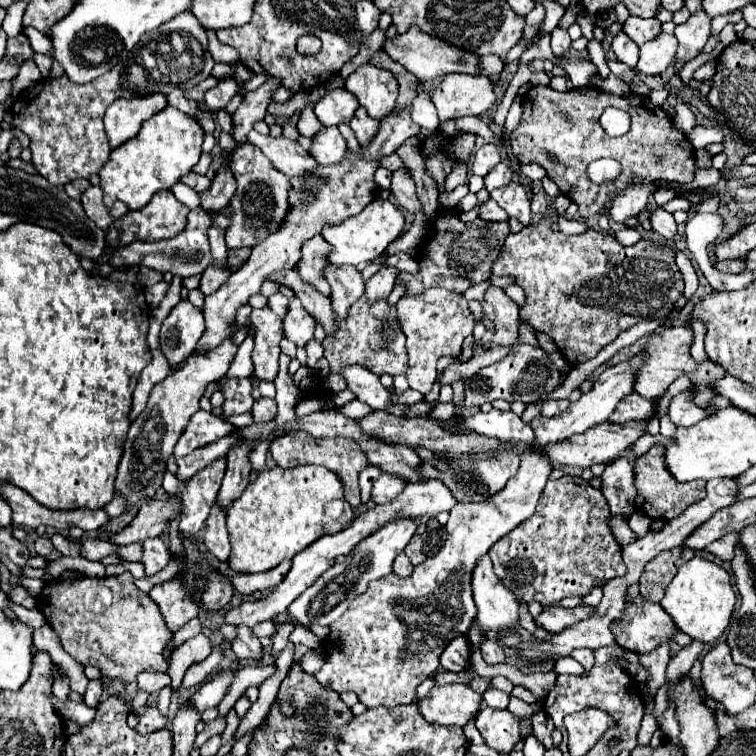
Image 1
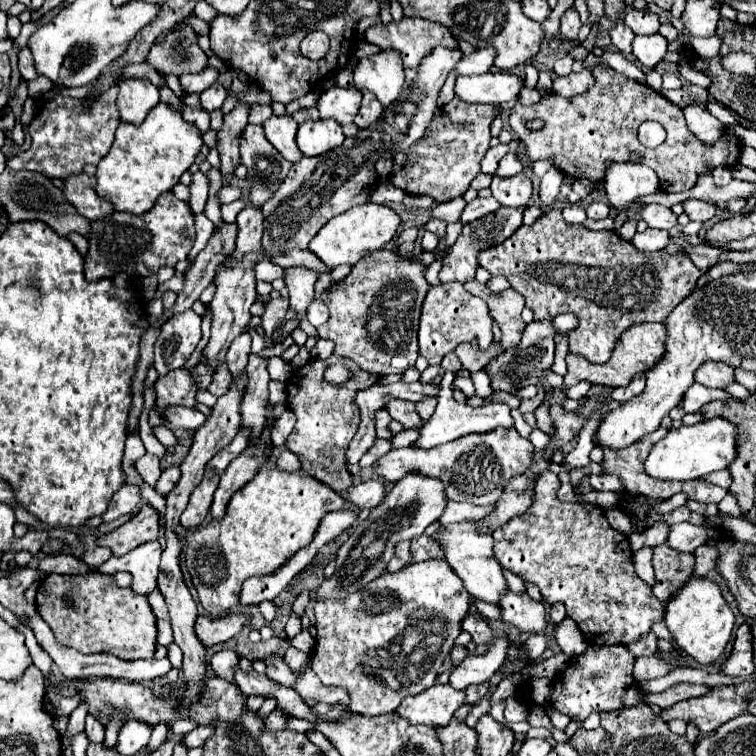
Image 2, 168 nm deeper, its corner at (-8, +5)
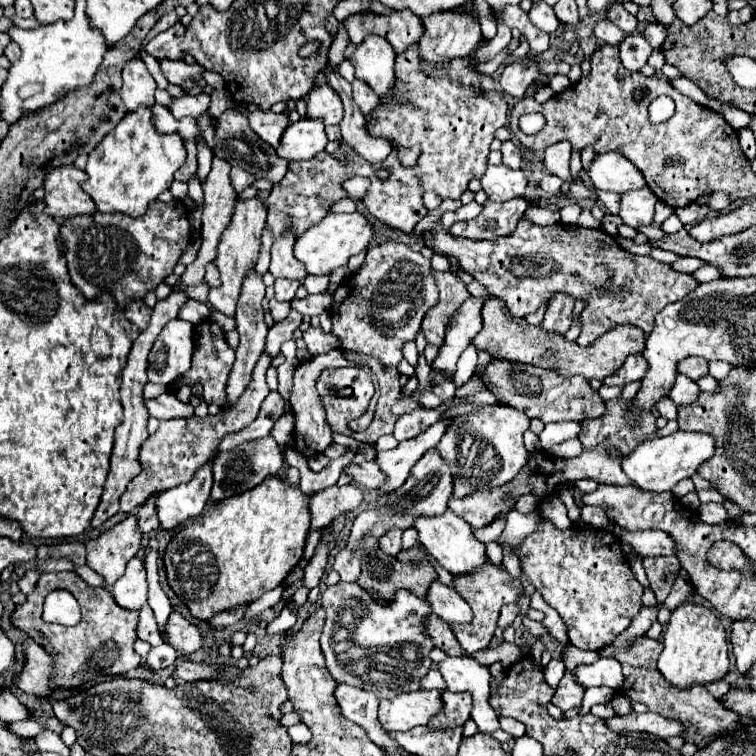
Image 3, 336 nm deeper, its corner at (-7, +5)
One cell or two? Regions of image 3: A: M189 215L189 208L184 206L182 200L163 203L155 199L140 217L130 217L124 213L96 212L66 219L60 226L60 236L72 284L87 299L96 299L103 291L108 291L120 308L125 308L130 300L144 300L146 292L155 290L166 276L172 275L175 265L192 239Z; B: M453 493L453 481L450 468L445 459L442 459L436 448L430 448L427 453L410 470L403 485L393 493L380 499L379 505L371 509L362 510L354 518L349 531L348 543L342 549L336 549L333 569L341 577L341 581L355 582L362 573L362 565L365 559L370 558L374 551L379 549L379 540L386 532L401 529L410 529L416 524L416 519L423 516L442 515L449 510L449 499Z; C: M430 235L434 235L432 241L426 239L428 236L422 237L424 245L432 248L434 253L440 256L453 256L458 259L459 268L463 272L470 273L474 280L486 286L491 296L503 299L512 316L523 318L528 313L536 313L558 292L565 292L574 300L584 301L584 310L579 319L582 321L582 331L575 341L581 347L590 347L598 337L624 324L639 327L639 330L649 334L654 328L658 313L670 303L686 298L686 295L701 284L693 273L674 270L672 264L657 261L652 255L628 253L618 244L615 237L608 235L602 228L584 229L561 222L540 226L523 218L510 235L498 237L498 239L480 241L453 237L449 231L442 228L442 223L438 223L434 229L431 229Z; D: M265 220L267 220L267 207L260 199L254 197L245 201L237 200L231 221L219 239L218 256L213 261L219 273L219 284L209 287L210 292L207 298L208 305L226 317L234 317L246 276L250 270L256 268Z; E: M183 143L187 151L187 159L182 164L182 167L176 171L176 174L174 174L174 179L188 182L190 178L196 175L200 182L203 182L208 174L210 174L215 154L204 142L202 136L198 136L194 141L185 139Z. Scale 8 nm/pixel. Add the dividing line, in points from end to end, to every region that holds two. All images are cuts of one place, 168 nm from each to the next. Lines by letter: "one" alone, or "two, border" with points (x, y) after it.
A: one
B: one
C: one
D: one
E: two, border (195, 140), (196, 157), (196, 174)

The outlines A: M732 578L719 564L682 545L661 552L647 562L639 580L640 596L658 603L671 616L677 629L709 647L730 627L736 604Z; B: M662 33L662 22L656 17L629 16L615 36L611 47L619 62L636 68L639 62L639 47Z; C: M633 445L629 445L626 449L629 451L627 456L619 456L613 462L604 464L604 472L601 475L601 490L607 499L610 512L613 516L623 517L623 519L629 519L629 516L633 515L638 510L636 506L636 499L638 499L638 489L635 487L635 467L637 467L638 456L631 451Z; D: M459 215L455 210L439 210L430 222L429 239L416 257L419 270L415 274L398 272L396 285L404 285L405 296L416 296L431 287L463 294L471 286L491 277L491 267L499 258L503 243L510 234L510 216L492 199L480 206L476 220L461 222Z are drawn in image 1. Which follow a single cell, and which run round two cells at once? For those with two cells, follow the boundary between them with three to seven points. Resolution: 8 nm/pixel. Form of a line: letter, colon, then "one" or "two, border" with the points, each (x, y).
A: two, border (696, 553), (678, 568), (672, 580), (664, 589), (661, 599), (657, 602)
B: two, border (619, 29), (629, 36), (639, 46)
C: one
D: two, border (479, 217), (487, 221), (507, 222)

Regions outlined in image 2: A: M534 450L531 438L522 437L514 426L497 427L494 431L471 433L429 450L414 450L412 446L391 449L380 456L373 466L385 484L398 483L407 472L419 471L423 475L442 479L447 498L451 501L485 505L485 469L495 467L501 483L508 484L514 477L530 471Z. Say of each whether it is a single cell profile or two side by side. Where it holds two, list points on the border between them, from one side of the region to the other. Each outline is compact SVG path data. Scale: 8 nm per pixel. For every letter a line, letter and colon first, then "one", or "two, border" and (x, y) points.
A: one

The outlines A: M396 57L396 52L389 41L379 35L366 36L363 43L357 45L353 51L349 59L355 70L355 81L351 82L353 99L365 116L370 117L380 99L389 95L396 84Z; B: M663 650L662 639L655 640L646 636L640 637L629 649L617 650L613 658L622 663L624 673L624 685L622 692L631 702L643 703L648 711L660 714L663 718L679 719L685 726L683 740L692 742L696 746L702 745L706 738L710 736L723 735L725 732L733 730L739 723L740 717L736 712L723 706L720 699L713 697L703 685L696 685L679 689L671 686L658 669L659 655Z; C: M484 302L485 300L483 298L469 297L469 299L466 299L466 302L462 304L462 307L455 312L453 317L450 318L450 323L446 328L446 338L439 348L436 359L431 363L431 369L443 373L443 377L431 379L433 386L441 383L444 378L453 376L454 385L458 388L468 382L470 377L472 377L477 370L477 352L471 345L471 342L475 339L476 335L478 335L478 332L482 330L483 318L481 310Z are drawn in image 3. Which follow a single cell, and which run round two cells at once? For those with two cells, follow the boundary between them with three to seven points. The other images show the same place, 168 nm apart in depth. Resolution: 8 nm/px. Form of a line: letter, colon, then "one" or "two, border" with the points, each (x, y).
A: two, border (355, 79), (362, 80), (379, 99)
B: one
C: two, border (470, 343), (457, 358), (453, 375)

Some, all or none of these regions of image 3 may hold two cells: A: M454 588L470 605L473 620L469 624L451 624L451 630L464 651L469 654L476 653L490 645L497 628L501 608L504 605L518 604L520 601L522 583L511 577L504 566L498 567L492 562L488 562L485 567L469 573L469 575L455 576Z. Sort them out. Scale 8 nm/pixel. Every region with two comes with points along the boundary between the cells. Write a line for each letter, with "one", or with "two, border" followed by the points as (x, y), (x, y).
A: one

